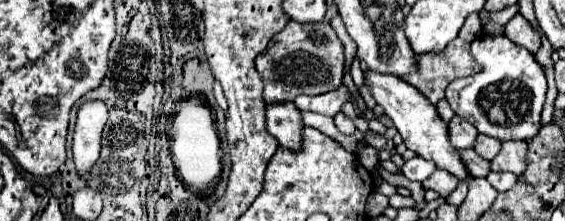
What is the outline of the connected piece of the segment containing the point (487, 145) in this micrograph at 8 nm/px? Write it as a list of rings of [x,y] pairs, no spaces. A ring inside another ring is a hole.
[[[479,134],[477,136],[477,142],[475,142],[475,152],[481,154],[485,160],[493,160],[501,150],[501,142],[495,140],[495,138],[489,138],[489,136],[483,136]]]

